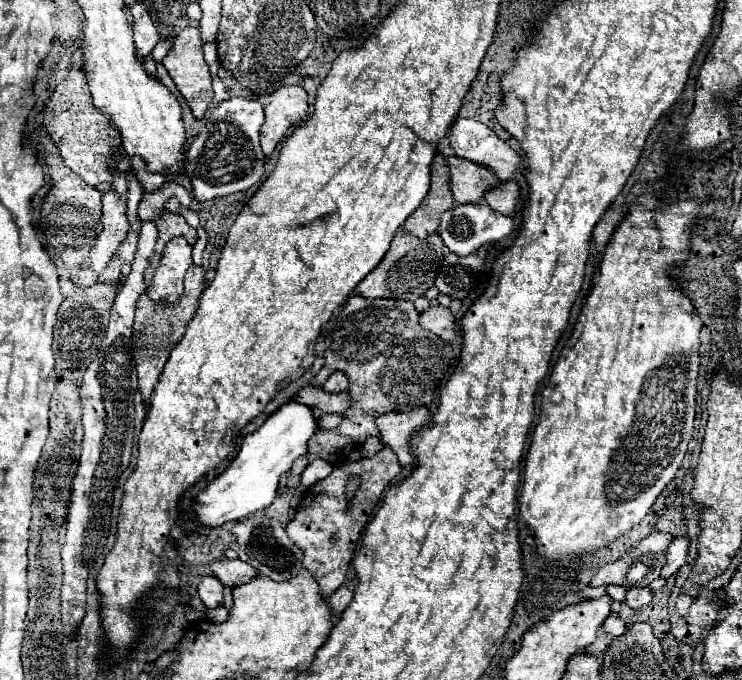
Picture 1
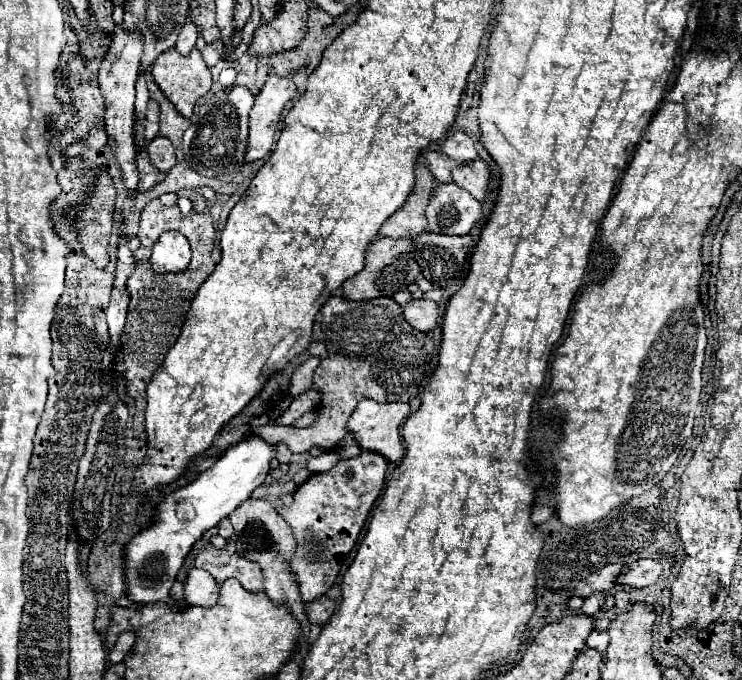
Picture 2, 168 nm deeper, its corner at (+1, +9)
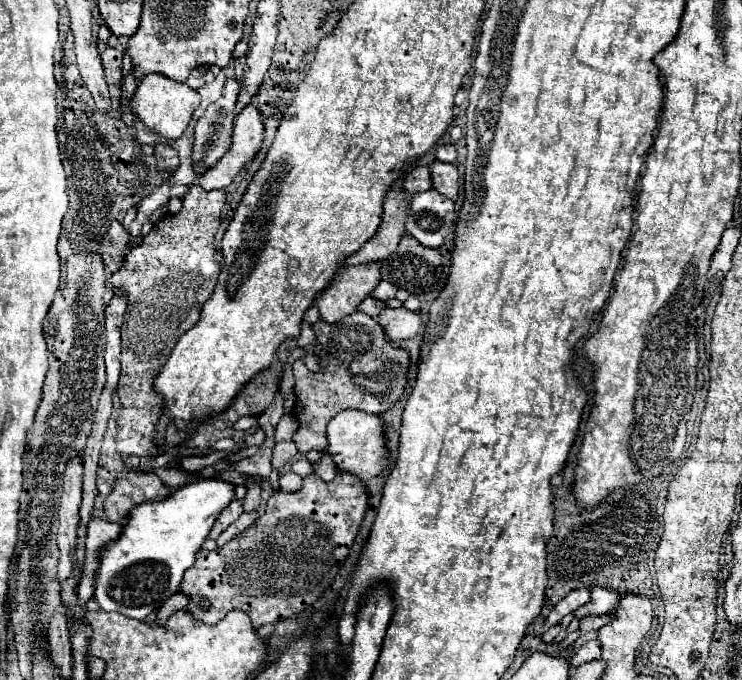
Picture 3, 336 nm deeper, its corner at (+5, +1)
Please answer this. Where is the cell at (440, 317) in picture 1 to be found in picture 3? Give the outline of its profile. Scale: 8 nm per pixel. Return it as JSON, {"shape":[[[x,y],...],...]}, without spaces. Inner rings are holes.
{"shape":[[[387,308],[377,316],[385,338],[389,340],[409,340],[421,330],[421,316],[405,308]]]}

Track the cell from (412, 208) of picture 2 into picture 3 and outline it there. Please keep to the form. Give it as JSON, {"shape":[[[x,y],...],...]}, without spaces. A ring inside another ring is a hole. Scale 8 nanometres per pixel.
{"shape":[[[389,190],[383,202],[383,220],[377,234],[355,254],[345,258],[343,266],[361,262],[379,262],[393,254],[401,236],[405,236],[405,212],[409,212],[409,194],[403,190]]]}

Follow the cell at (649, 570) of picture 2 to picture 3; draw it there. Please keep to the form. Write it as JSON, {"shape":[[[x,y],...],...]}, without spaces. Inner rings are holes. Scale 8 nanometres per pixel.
{"shape":[[[595,586],[591,590],[591,598],[585,606],[575,610],[575,618],[583,618],[583,616],[599,616],[599,614],[607,614],[613,610],[613,606],[617,606],[619,602],[619,594],[601,586]]]}

